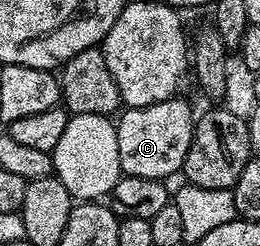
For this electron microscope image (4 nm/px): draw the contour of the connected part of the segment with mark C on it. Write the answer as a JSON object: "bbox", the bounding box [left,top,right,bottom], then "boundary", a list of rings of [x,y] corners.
{"bbox":[115,96,195,180],"boundary":[[[174,96],[150,106],[126,109],[116,119],[115,125],[119,136],[119,164],[122,175],[169,180],[176,170],[178,173],[184,167],[187,160],[195,129],[195,113],[193,114],[192,108],[181,96]]]}

